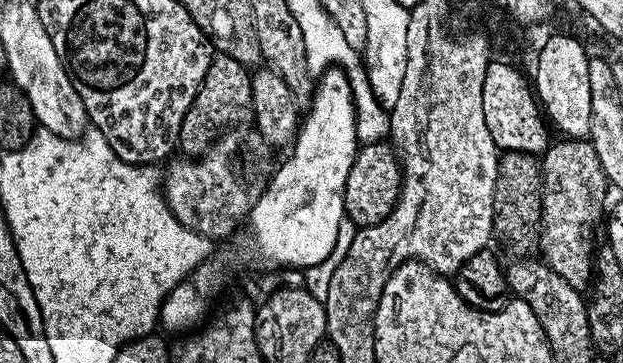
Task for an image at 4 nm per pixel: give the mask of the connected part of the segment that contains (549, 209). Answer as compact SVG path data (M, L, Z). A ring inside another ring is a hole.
M561 138L550 143L541 161L541 222L539 225L540 255L559 278L572 286L584 289L589 275L595 272L595 251L589 241L593 223L603 216L601 203L605 200L607 181L605 171L595 154L595 146L588 138Z

